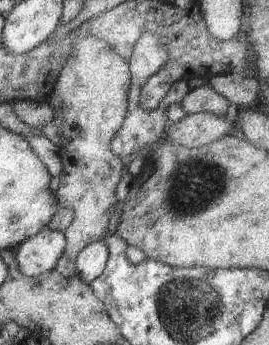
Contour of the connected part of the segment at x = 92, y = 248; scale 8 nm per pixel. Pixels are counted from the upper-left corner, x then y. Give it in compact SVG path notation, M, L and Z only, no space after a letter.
M106 239L99 240L85 248L78 259L78 276L86 283L92 284L106 272L111 250L106 244Z

